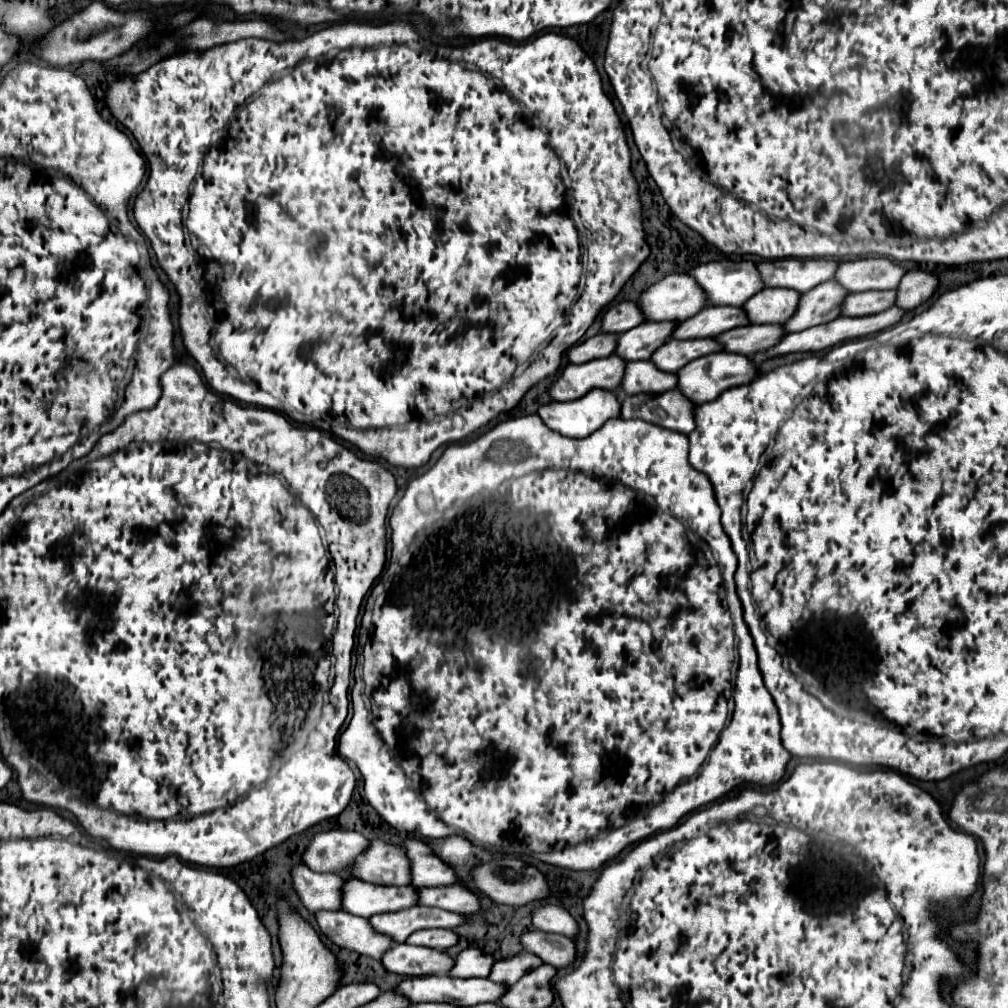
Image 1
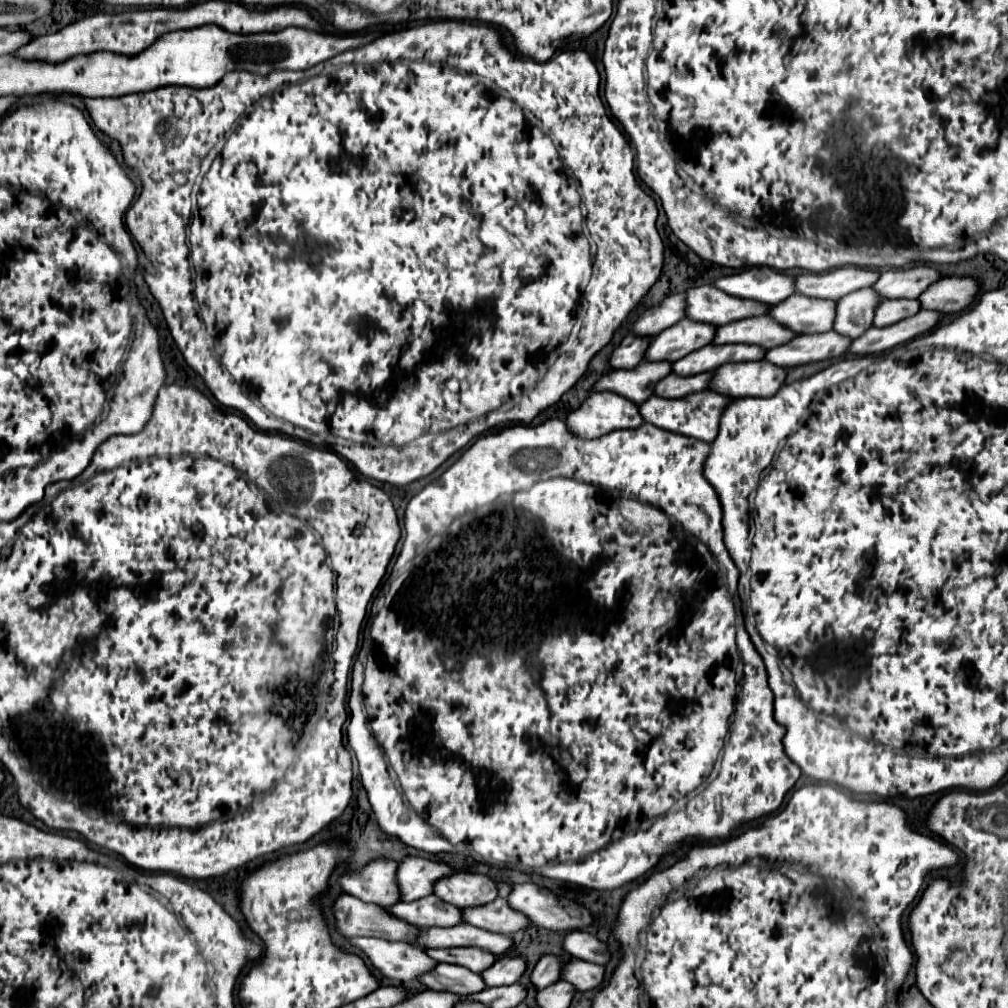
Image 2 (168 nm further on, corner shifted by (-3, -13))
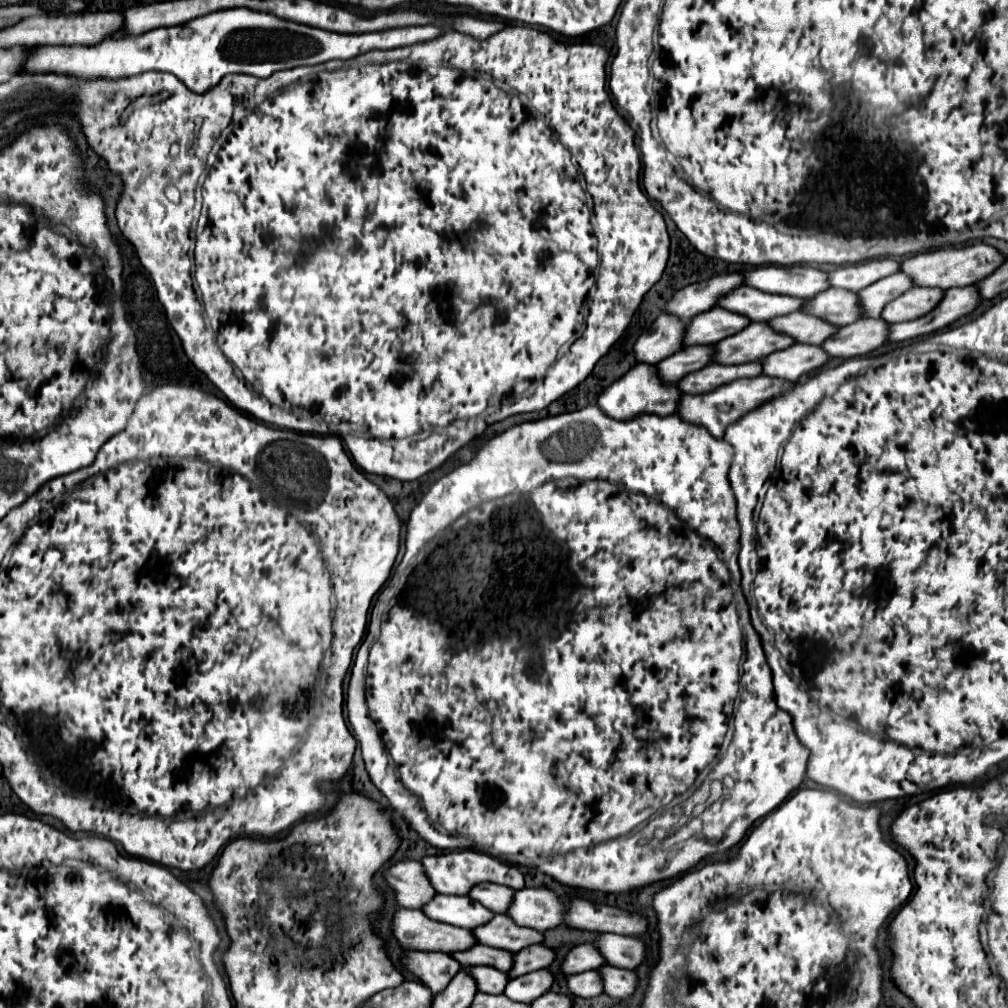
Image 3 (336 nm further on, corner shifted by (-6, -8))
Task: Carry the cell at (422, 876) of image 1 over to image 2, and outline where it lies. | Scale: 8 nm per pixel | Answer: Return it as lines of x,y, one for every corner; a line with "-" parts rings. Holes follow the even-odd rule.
453,873
449,877
441,877
433,883
433,893
441,897
445,903
455,905
457,909
483,905
497,897
495,883
485,875
473,873

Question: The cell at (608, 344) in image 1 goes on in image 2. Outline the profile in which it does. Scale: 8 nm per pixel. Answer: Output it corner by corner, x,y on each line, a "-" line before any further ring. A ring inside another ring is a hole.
627,335
621,345
611,353
609,357
609,365
613,369
633,369
635,365
641,363
641,357
645,353
649,339
647,337
635,337
635,335

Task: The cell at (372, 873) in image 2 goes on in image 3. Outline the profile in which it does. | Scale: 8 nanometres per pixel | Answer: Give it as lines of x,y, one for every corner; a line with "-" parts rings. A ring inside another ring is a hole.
404,860
394,864
386,872
388,884
396,890
398,904
404,908
422,908
436,896
428,876
424,876
424,866
418,860

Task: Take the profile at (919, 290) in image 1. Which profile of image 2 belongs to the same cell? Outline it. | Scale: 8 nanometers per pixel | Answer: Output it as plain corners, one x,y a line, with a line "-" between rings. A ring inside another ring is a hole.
941,277
925,293
921,293
921,297
919,297
921,309
937,311
943,315
959,313
973,301
977,289
979,289
979,285
975,279

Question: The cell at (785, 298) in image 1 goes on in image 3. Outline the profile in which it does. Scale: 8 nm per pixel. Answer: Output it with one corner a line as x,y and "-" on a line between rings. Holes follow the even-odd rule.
828,288
826,292
816,294
810,304
806,304
804,312
820,316
836,326
846,326
860,320
860,300
856,300
856,292

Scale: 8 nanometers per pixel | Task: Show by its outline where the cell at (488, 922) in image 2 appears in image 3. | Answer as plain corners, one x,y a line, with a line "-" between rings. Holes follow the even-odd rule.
522,888
506,914
520,926
544,932
564,922
564,900
548,888

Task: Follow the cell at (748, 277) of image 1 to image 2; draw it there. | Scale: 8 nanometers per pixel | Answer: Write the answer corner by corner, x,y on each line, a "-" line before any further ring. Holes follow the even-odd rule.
751,267
741,273
721,277
713,285
727,295
751,299
765,305
777,305
795,293
793,277
765,267

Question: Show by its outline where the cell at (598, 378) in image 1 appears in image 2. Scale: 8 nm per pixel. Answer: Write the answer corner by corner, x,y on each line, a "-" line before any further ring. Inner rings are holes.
641,361
635,369
615,369
593,383
591,393
611,391
627,397
633,403
641,403
653,395
653,385
671,373
671,363
667,361

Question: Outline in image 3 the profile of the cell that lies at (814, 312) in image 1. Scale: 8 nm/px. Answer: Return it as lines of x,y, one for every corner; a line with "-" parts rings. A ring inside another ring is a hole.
896,272
892,276
886,276
886,278
870,284
868,288
860,290
858,296
860,296
860,304
864,308
866,318
878,318
888,302
892,302
896,296
904,294
912,286
914,286
912,280
908,280
908,276
904,276
904,272

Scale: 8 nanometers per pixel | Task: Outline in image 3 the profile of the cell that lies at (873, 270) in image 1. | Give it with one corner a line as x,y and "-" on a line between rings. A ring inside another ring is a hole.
972,244
966,248
940,248
934,252
916,254
902,262
902,272
906,272
916,286
938,286
942,290
954,288
954,286
972,286
976,280
984,280
988,272
994,272
998,264
1004,264
1004,256
988,246
988,244

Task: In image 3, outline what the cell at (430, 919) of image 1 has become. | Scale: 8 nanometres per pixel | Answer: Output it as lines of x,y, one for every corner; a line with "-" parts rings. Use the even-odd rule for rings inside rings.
496,914
488,924
476,928
474,936
478,938
480,944
504,948
510,952
520,952
526,946
544,942
542,932
524,928
524,926
516,926
512,924
512,920
506,920
504,914

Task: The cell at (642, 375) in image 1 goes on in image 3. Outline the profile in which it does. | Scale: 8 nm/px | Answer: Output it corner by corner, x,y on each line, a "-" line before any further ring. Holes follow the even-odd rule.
748,362
748,364
736,364
736,366
726,366
726,364
710,364
698,372
692,372
684,376
678,386
686,394
706,394
712,392
724,384
730,384
740,378
754,378
760,376
760,362

